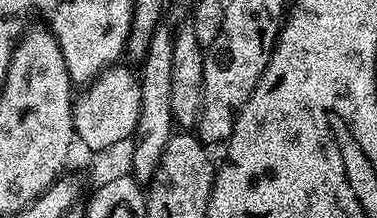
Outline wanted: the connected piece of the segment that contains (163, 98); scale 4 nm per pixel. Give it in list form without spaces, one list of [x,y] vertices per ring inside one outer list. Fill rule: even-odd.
[[[161,24],[153,32],[149,40],[149,48],[141,59],[137,77],[141,88],[141,116],[137,120],[137,128],[133,135],[135,147],[131,150],[130,173],[140,184],[150,183],[155,174],[157,164],[161,160],[161,152],[165,152],[165,144],[169,144],[176,120],[171,108],[173,93],[173,30],[167,24]]]

